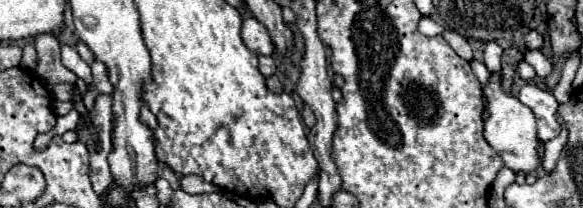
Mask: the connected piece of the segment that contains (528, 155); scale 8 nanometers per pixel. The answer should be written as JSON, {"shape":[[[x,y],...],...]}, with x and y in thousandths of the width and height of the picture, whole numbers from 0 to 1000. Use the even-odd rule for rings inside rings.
{"shape":[[[842,346],[839,394],[832,413],[832,471],[835,471],[835,577],[828,615],[832,673],[846,721],[856,731],[870,808],[877,808],[880,827],[901,827],[901,837],[914,827],[928,788],[921,750],[925,663],[921,663],[914,538],[901,500],[894,500],[887,462],[863,433],[856,346]]]}

